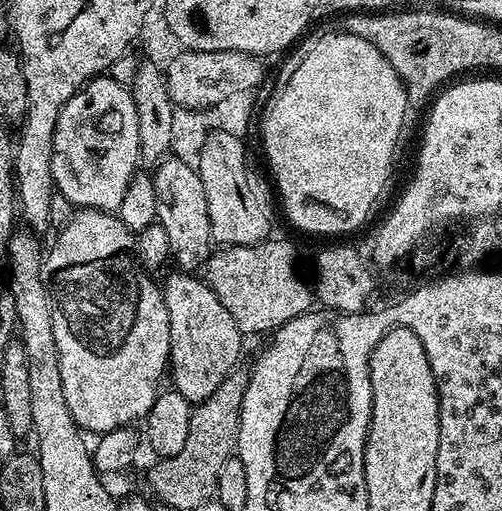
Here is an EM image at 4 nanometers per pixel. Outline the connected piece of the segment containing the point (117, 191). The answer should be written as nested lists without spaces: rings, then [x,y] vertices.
[[[110,77],[90,79],[79,88],[75,97],[63,105],[59,121],[55,121],[55,137],[51,153],[53,185],[67,197],[77,209],[116,212],[127,193],[127,185],[133,182],[139,171],[141,142],[139,141],[139,113],[135,109],[133,92],[128,86],[121,86]]]

